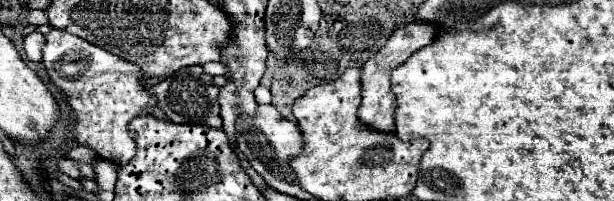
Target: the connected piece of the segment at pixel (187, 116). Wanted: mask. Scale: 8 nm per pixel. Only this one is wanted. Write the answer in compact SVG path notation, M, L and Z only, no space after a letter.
M192 65L192 67L184 67L180 71L176 71L174 75L156 83L152 87L152 91L156 91L156 97L160 97L160 109L174 123L190 123L190 125L222 129L222 117L220 117L220 105L218 105L220 87L214 85L212 75L204 73L202 65Z

